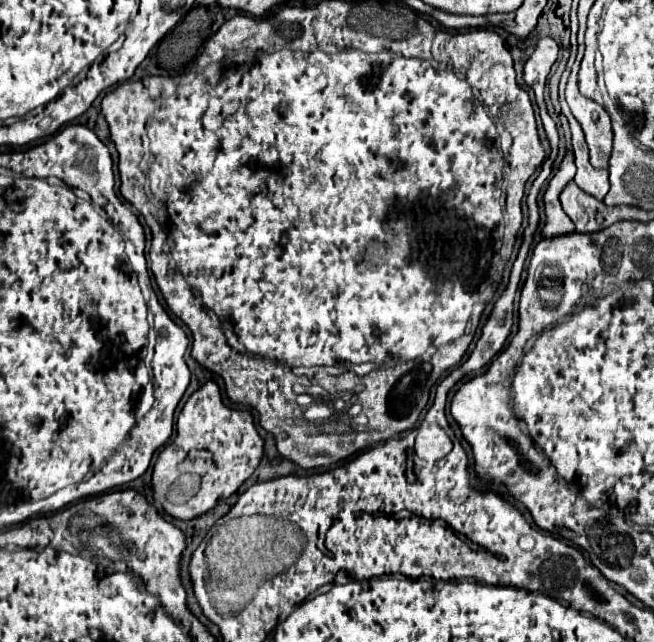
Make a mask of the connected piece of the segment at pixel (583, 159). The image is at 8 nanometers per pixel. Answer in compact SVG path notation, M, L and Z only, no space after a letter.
M560 81L560 103L562 103L562 109L564 109L564 115L568 117L568 123L570 123L570 131L572 131L572 151L574 151L574 157L576 157L576 185L586 191L588 195L596 197L598 201L602 201L610 189L610 183L608 183L608 171L598 171L590 165L588 161L588 145L584 141L584 133L582 133L582 127L580 123L572 117L566 101L564 101L564 81Z

